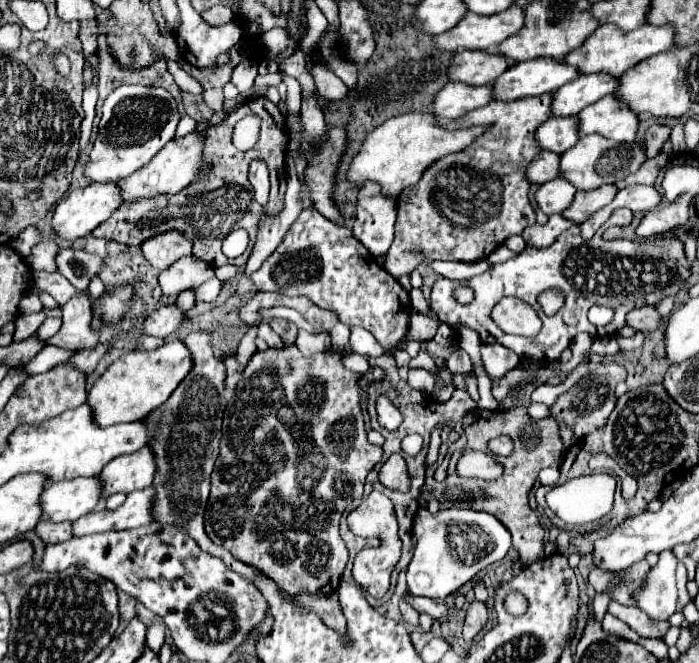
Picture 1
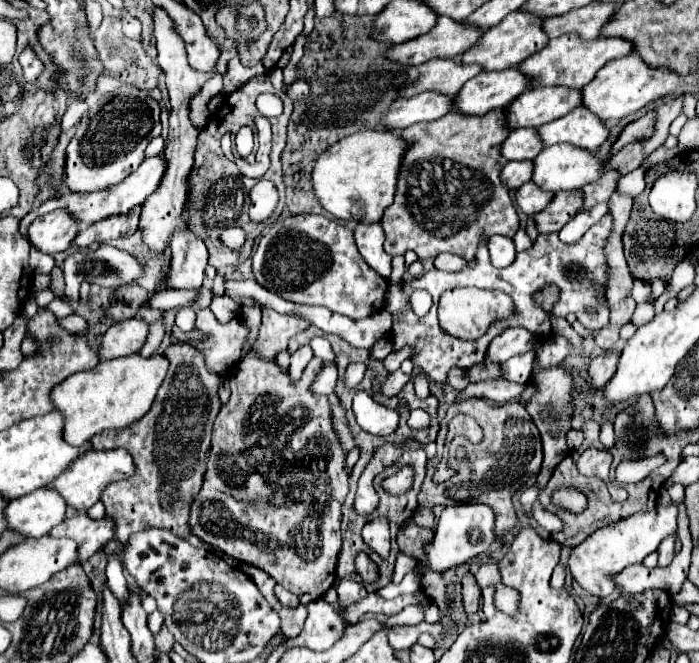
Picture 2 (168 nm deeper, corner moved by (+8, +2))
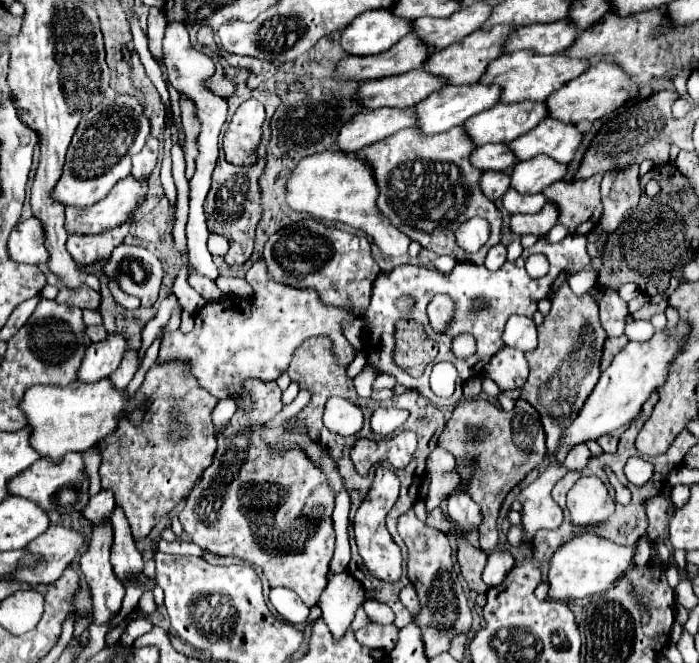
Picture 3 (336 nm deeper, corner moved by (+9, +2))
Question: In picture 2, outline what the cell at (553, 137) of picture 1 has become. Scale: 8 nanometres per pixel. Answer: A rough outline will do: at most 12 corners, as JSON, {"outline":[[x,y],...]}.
{"outline":[[510,131],[500,147],[508,161],[532,161],[542,147],[534,131]]}

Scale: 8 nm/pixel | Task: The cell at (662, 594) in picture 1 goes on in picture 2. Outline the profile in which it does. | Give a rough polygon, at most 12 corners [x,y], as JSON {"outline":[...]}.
{"outline":[[676,535],[658,547],[658,565],[670,565]]}

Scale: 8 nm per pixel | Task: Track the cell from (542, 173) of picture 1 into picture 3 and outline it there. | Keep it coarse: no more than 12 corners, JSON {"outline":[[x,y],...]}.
{"outline":[[485,171],[481,189],[497,201],[509,189],[509,175]]}

